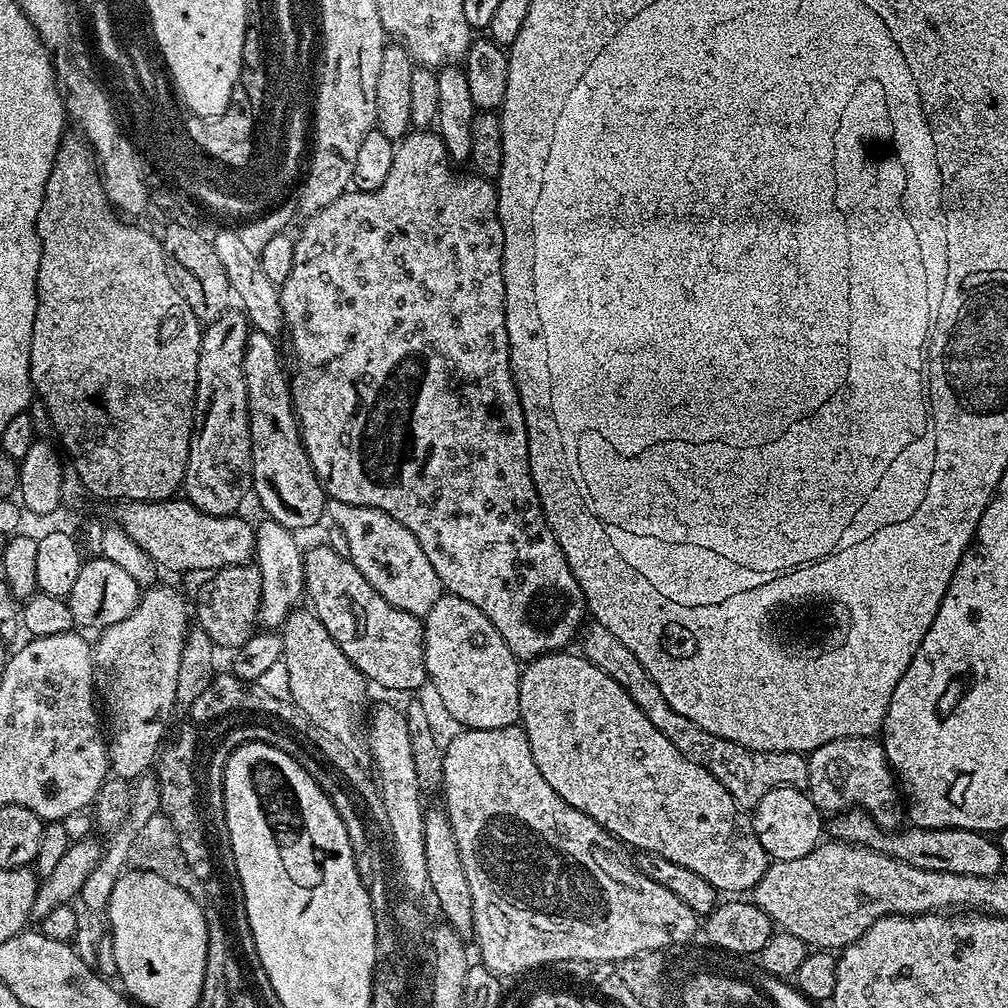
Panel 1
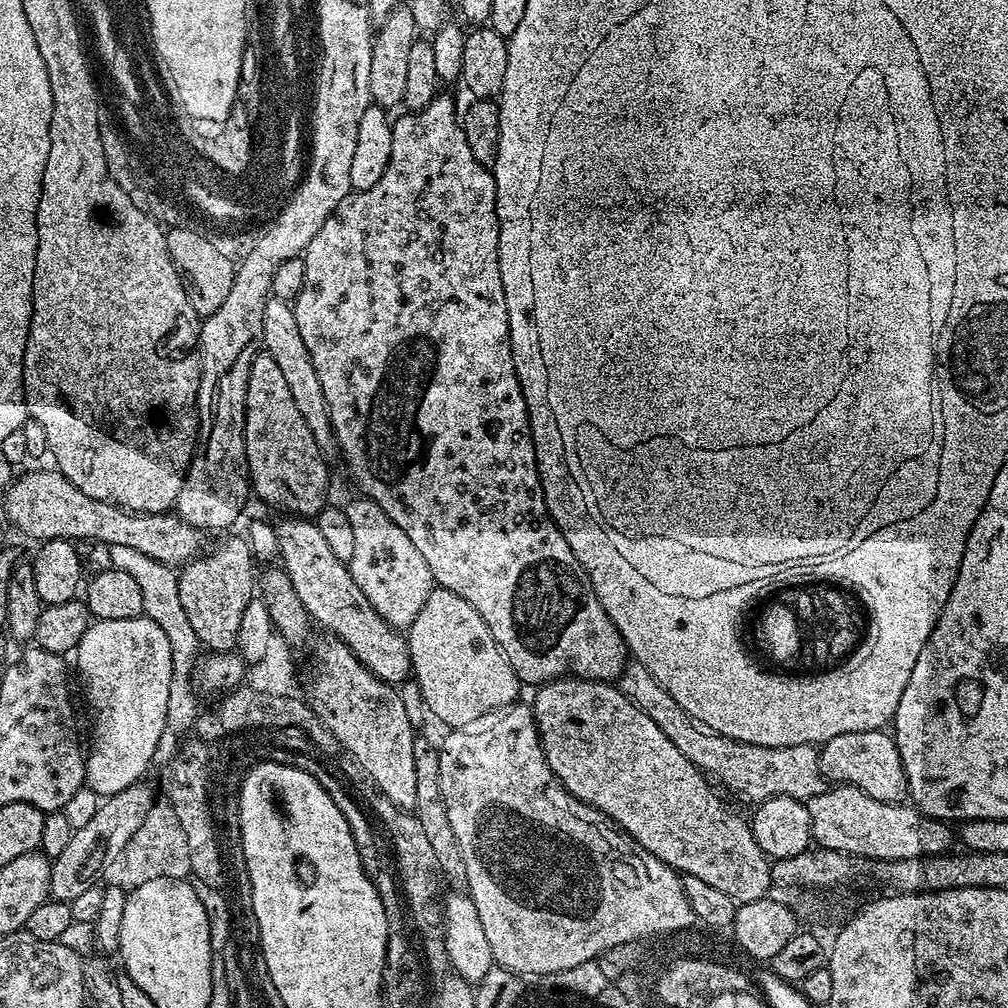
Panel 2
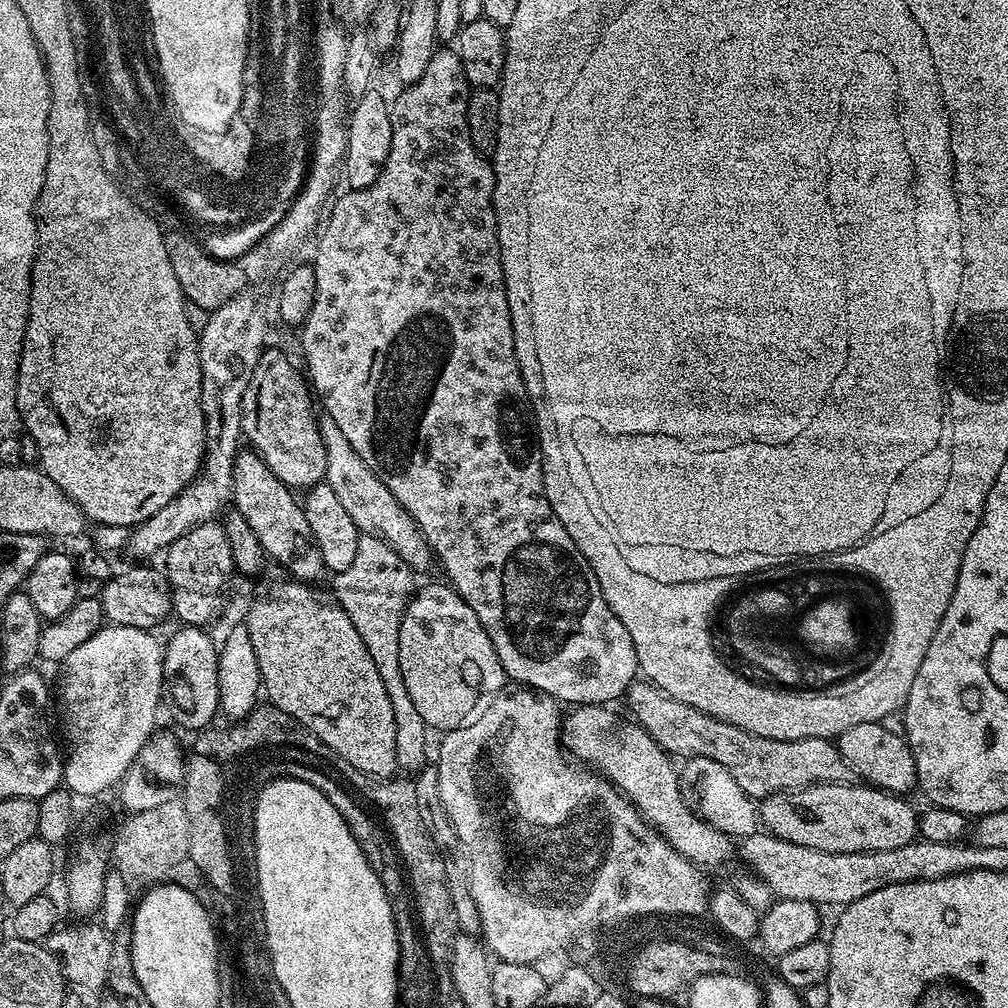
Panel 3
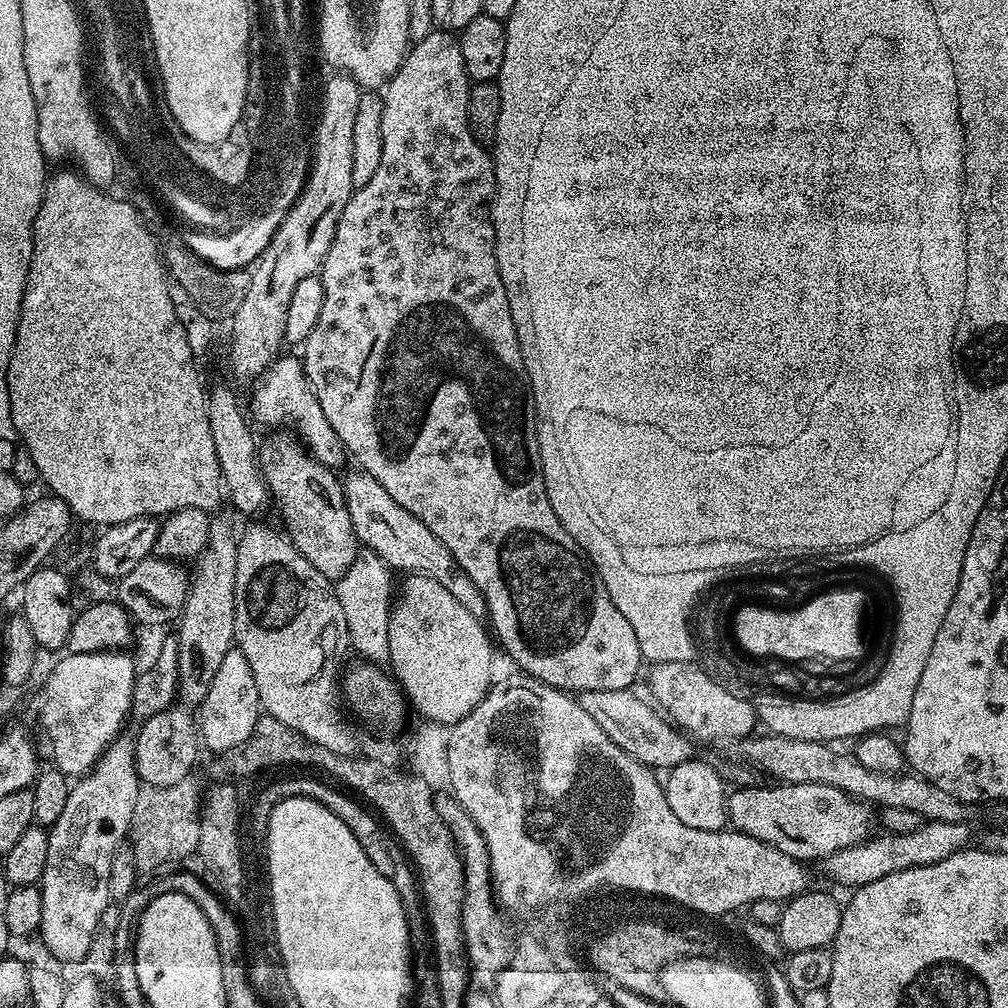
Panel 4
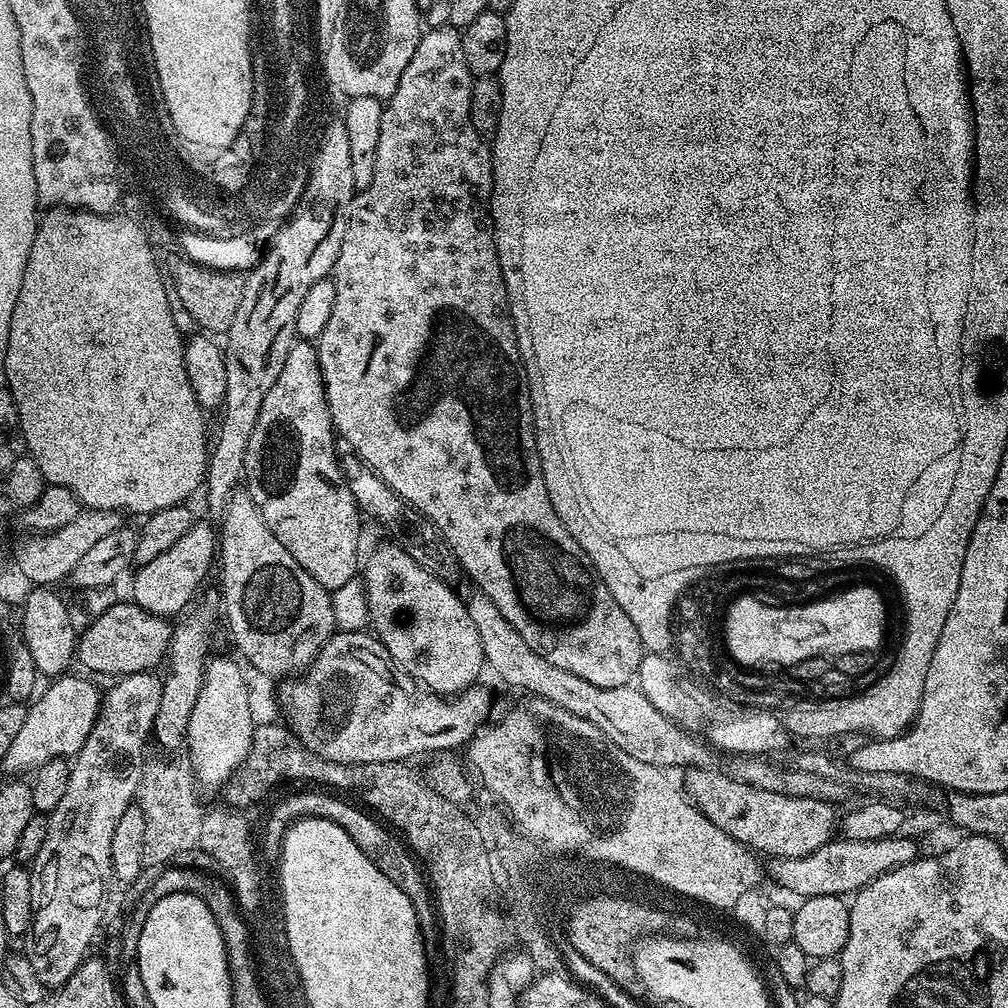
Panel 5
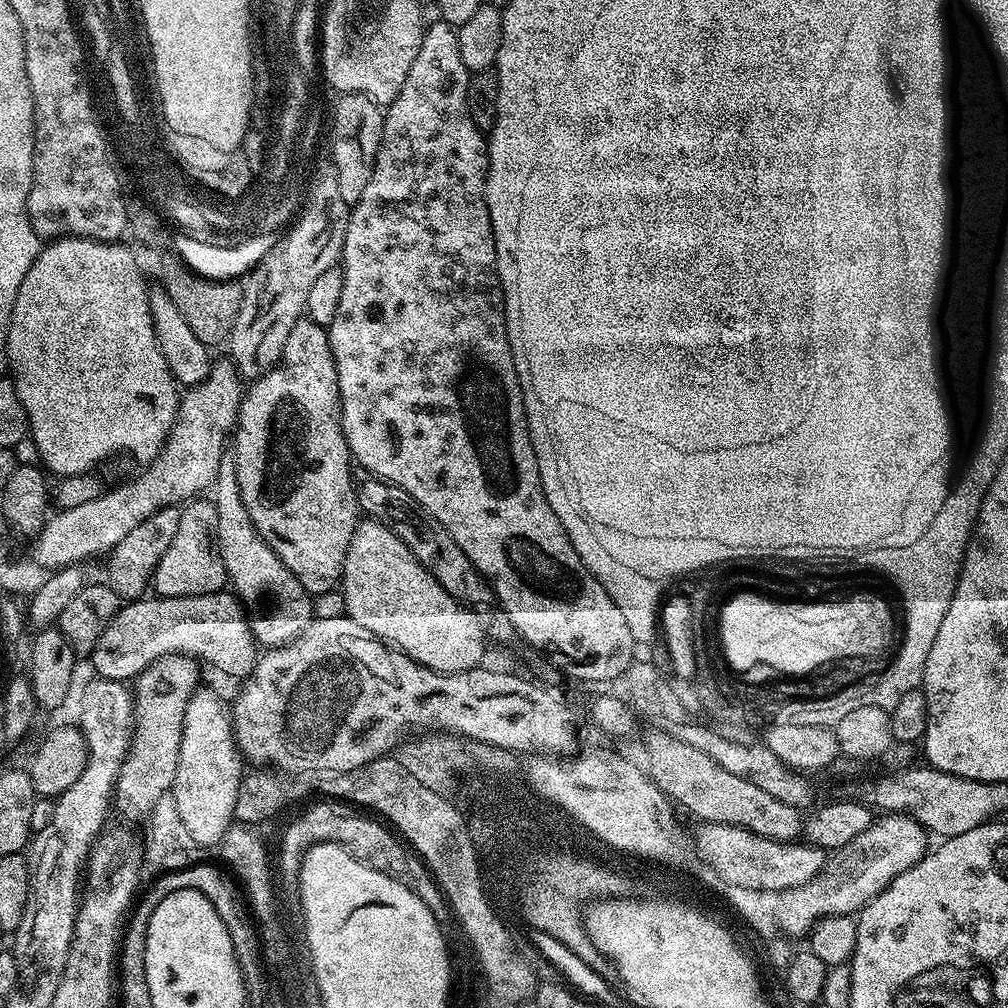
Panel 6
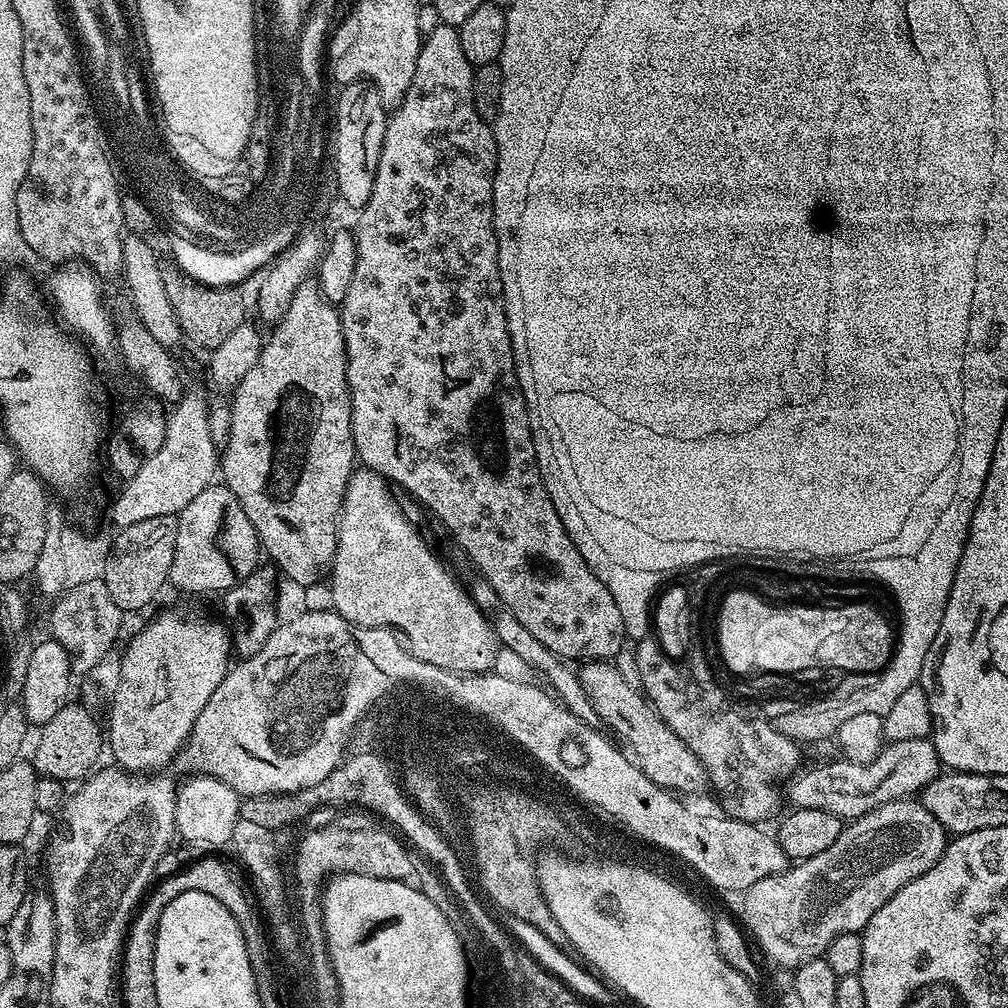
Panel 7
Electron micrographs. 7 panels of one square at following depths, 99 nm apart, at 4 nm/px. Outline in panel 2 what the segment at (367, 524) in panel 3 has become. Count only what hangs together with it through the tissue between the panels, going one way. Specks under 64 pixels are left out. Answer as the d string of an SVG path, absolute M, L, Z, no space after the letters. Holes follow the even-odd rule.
M270 298L266 302L266 310L262 318L262 338L260 339L263 351L274 358L274 362L282 369L286 378L286 386L290 395L294 397L294 406L306 421L310 434L314 434L314 442L318 442L318 450L326 458L337 455L338 445L334 426L330 422L330 410L326 402L326 394L322 394L322 382L318 382L318 374L314 370L314 362L310 362L310 350L302 342L302 333L298 331L298 322L294 318L292 304L287 300Z

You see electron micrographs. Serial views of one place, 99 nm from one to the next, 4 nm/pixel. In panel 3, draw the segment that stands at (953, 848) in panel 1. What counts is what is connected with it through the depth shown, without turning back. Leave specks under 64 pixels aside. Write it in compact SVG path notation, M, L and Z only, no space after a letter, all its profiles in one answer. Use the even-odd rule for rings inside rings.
M864 782L811 784L809 788L799 788L797 792L775 792L773 796L764 797L758 804L759 823L763 831L786 842L834 854L898 850L898 846L911 844L918 836L918 812L904 800L907 799L903 795L886 792L883 788L874 788Z

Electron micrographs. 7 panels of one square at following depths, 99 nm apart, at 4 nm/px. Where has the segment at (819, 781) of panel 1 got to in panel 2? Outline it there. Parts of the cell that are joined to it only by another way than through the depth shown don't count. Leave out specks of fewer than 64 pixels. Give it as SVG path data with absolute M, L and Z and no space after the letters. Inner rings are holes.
M875 728L862 730L854 734L838 734L838 738L830 738L819 749L820 769L825 780L842 784L853 784L870 798L878 798L882 802L902 804L909 799L908 779L902 766L902 758L898 754L895 735Z

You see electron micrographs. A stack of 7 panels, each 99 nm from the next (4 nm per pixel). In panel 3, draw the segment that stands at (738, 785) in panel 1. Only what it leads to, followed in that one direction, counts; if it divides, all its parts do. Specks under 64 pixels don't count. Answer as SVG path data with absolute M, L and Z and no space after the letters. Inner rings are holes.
M647 678L632 681L626 693L627 711L631 719L658 742L673 758L712 758L730 770L731 777L750 796L759 802L775 792L797 792L811 784L842 784L853 779L852 767L842 758L839 747L826 738L775 740L762 738L742 730L725 720L706 715L686 702L678 702Z

